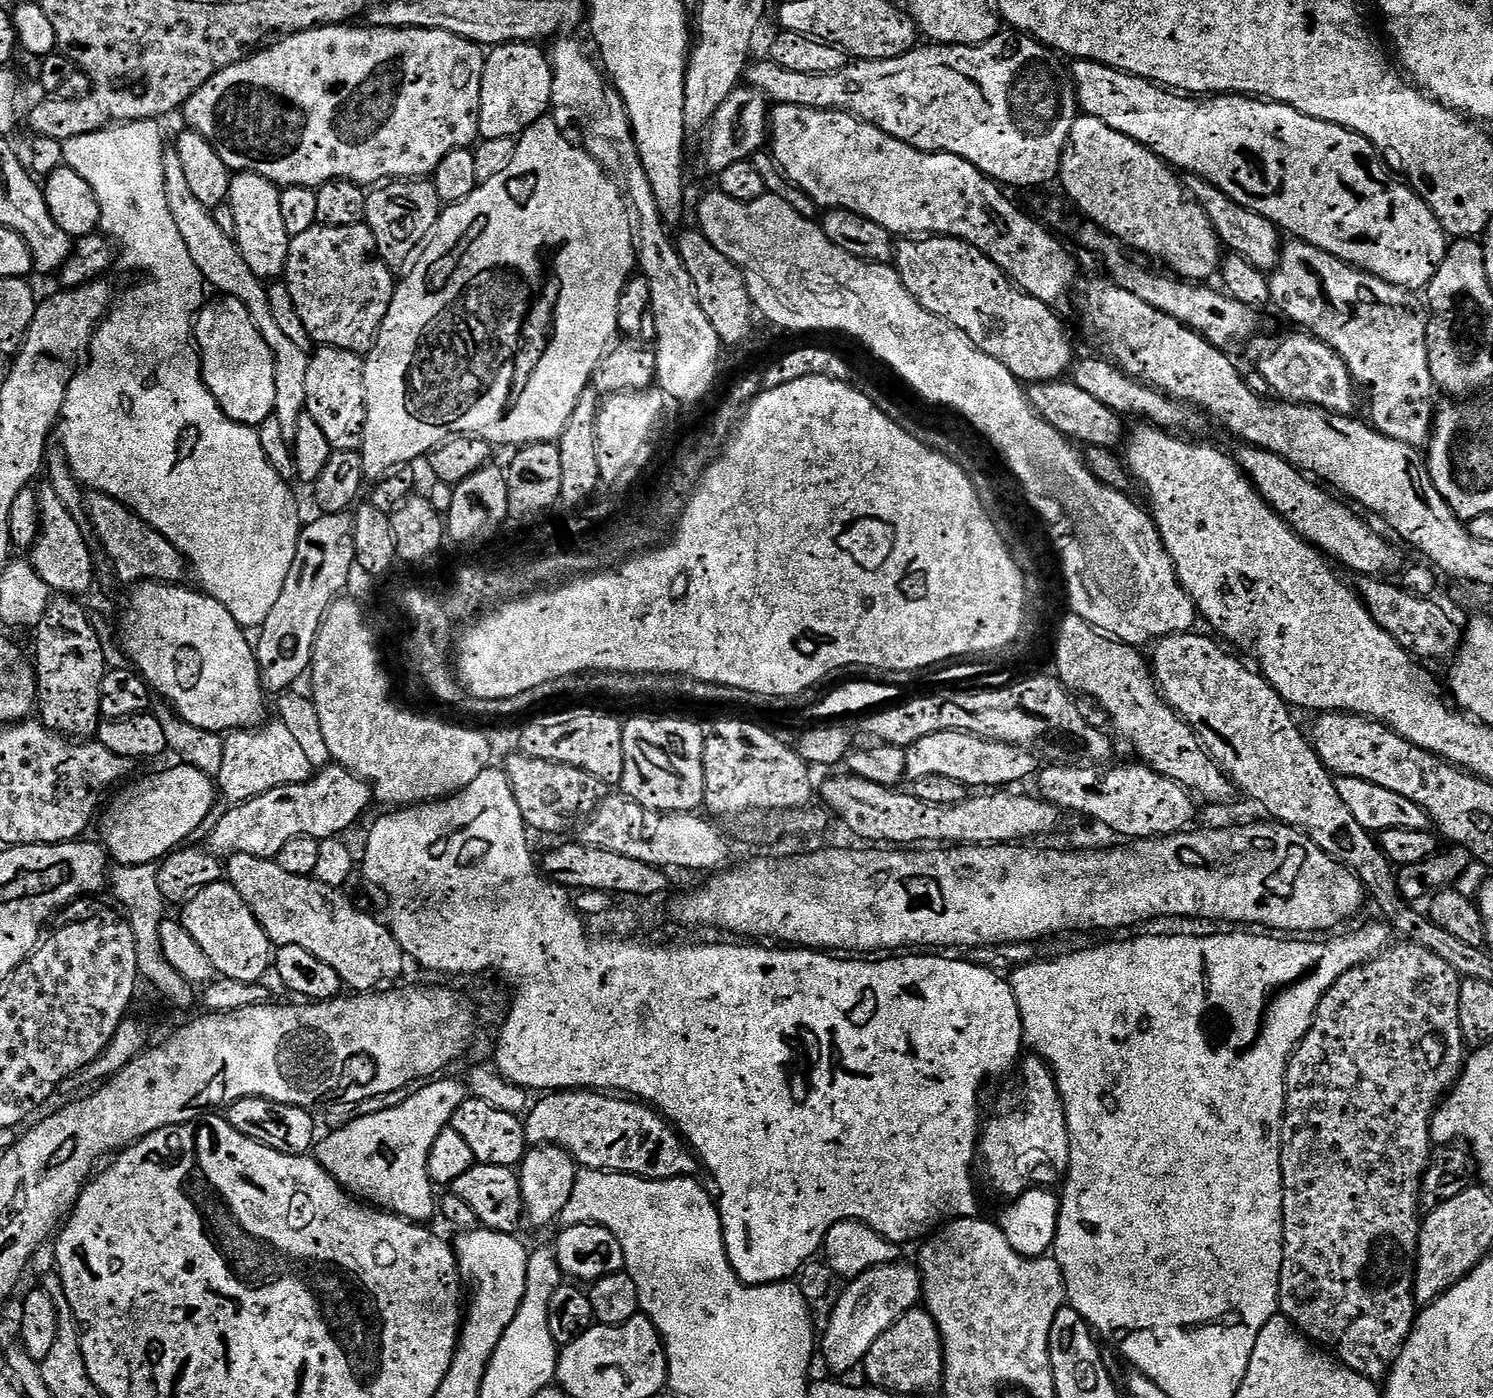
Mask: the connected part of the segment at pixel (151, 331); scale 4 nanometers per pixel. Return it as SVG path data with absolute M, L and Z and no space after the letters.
M129 120L127 122L117 123L115 126L109 126L101 130L100 132L91 132L85 136L79 136L73 140L64 141L64 164L67 167L72 168L82 178L86 178L86 182L90 182L90 186L94 190L94 194L98 198L98 206L100 207L100 226L99 231L103 235L111 238L113 241L118 242L118 252L124 255L124 264L128 268L137 268L140 272L148 272L148 276L152 280L144 280L137 288L132 288L124 297L120 300L120 305L113 307L111 311L105 315L104 319L100 321L99 328L96 329L96 333L92 336L92 342L86 352L86 363L83 365L82 371L73 376L70 386L66 390L66 402L62 406L60 411L60 423L58 425L58 440L60 436L59 447L62 449L64 457L68 459L68 465L72 467L72 475L80 481L81 485L85 489L91 490L92 492L104 492L108 496L113 496L115 500L120 504L127 504L136 515L142 517L147 524L149 524L154 530L158 530L158 534L162 534L168 541L175 546L184 556L187 567L192 568L196 571L196 580L201 589L207 592L208 595L213 596L218 602L222 602L222 606L226 606L226 610L230 610L230 614L234 614L234 622L238 622L240 627L245 630L259 630L262 625L266 622L266 617L269 616L270 610L274 610L274 606L278 603L278 597L282 595L282 586L286 582L286 574L290 574L290 566L294 562L294 550L298 546L298 538L300 537L300 530L302 527L302 519L300 520L300 512L296 509L296 496L291 492L289 481L284 480L274 470L274 466L270 466L270 462L266 458L266 453L262 450L262 442L260 441L259 431L251 424L239 424L234 422L228 417L218 406L218 402L214 398L214 394L210 394L210 390L206 386L204 381L204 375L200 373L200 358L196 351L196 345L194 343L194 321L201 308L206 303L206 285L204 282L204 275L198 270L198 266L194 266L194 258L190 258L190 250L186 250L186 242L182 242L182 233L178 230L178 226L174 226L174 214L170 214L170 206L166 206L166 186L164 185L164 171L162 170L162 158L166 151L166 145L164 145L164 132L160 129L161 125L155 120Z

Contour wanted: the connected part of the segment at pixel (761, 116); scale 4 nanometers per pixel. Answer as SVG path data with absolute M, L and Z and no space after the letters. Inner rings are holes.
M741 86L722 102L718 114L714 114L706 133L708 145L704 148L704 160L712 174L726 170L726 166L734 166L734 162L751 160L756 152L765 147L770 136L770 101L754 88Z

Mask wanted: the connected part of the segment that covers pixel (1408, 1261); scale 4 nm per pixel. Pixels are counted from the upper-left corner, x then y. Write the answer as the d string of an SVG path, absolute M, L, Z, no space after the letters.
M1398 942L1385 947L1379 956L1358 968L1346 970L1322 998L1316 1017L1302 1042L1288 1060L1284 1079L1284 1125L1280 1131L1280 1165L1282 1166L1282 1210L1284 1211L1284 1257L1280 1267L1279 1311L1309 1341L1327 1350L1350 1370L1373 1382L1387 1377L1396 1355L1408 1341L1416 1324L1416 1251L1422 1223L1420 1184L1432 1159L1432 1116L1442 1101L1455 1088L1466 1059L1466 1041L1458 1018L1458 994L1461 975L1454 966L1444 962L1436 953L1420 945Z

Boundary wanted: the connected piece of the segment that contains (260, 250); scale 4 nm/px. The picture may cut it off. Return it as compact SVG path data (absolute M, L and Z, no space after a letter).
M237 172L230 182L226 202L230 210L234 210L234 239L242 258L246 258L246 266L250 266L250 270L254 270L254 274L265 282L283 277L290 237L282 219L280 188L258 174Z

